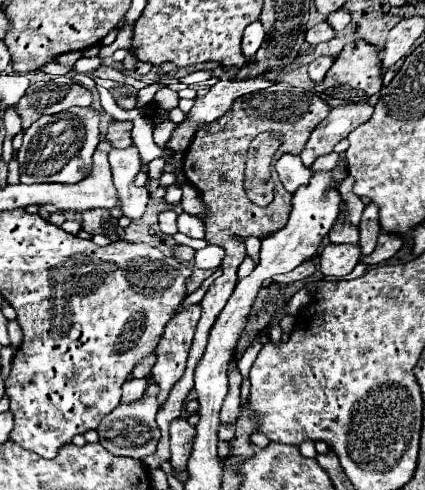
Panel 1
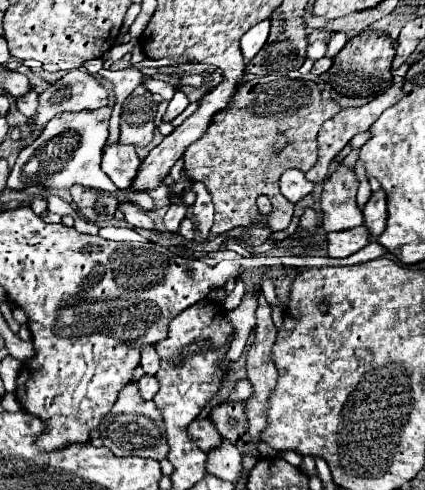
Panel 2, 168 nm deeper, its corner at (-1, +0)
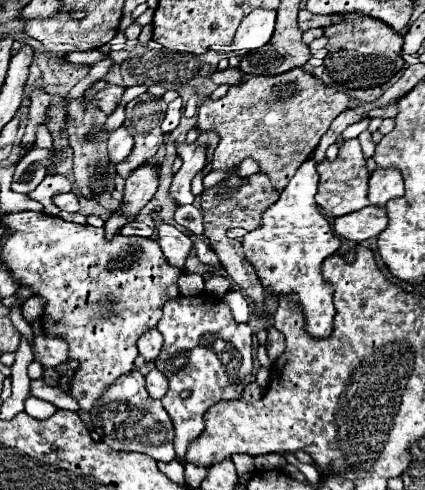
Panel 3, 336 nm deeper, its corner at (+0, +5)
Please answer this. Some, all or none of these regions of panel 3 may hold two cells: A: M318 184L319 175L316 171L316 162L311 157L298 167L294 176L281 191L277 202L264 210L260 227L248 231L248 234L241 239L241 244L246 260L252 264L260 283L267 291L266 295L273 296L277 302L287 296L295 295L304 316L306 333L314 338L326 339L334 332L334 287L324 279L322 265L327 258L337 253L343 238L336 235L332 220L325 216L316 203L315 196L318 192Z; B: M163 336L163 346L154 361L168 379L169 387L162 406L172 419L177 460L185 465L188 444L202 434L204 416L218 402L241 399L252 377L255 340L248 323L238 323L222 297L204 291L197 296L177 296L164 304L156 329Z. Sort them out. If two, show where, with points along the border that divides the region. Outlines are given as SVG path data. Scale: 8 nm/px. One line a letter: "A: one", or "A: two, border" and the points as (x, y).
A: one
B: one

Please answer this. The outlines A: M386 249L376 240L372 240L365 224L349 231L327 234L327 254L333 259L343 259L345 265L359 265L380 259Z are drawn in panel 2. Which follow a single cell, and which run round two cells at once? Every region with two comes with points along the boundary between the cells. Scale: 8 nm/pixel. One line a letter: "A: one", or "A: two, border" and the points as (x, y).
A: two, border (371, 239), (356, 252), (343, 259)

